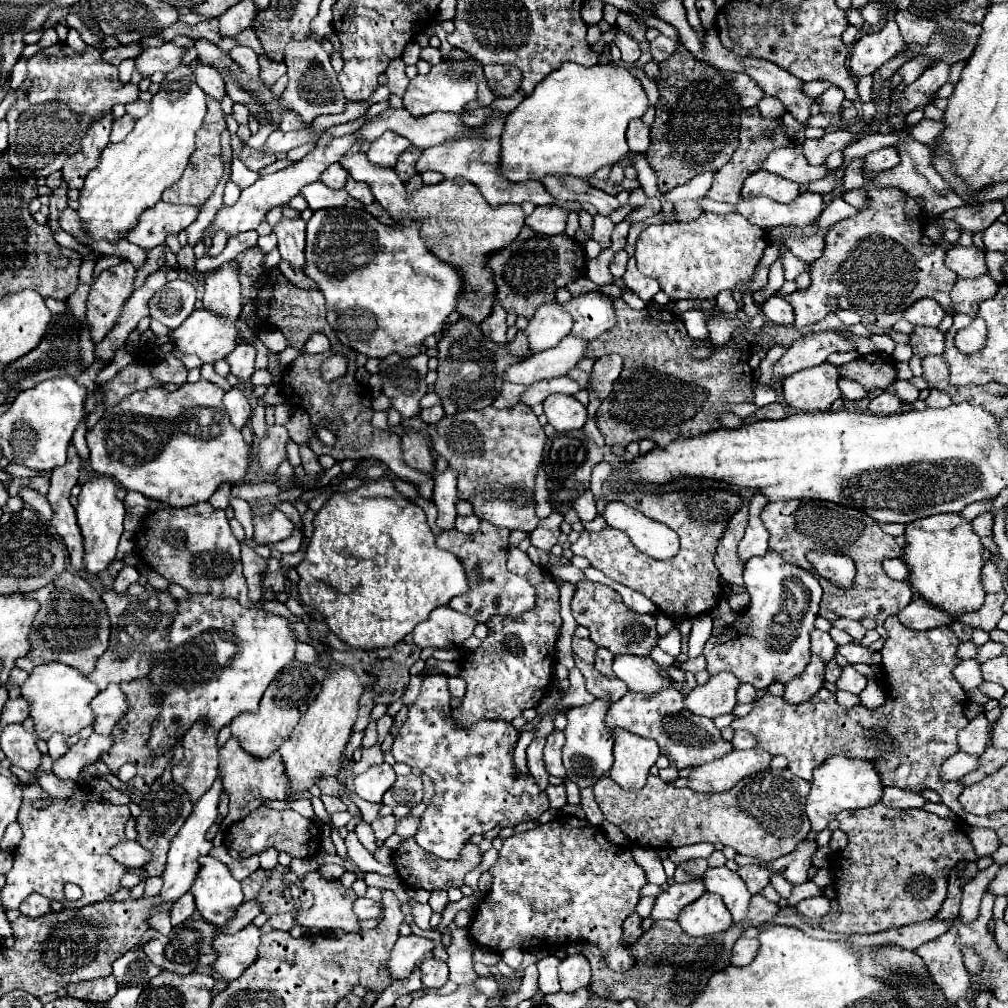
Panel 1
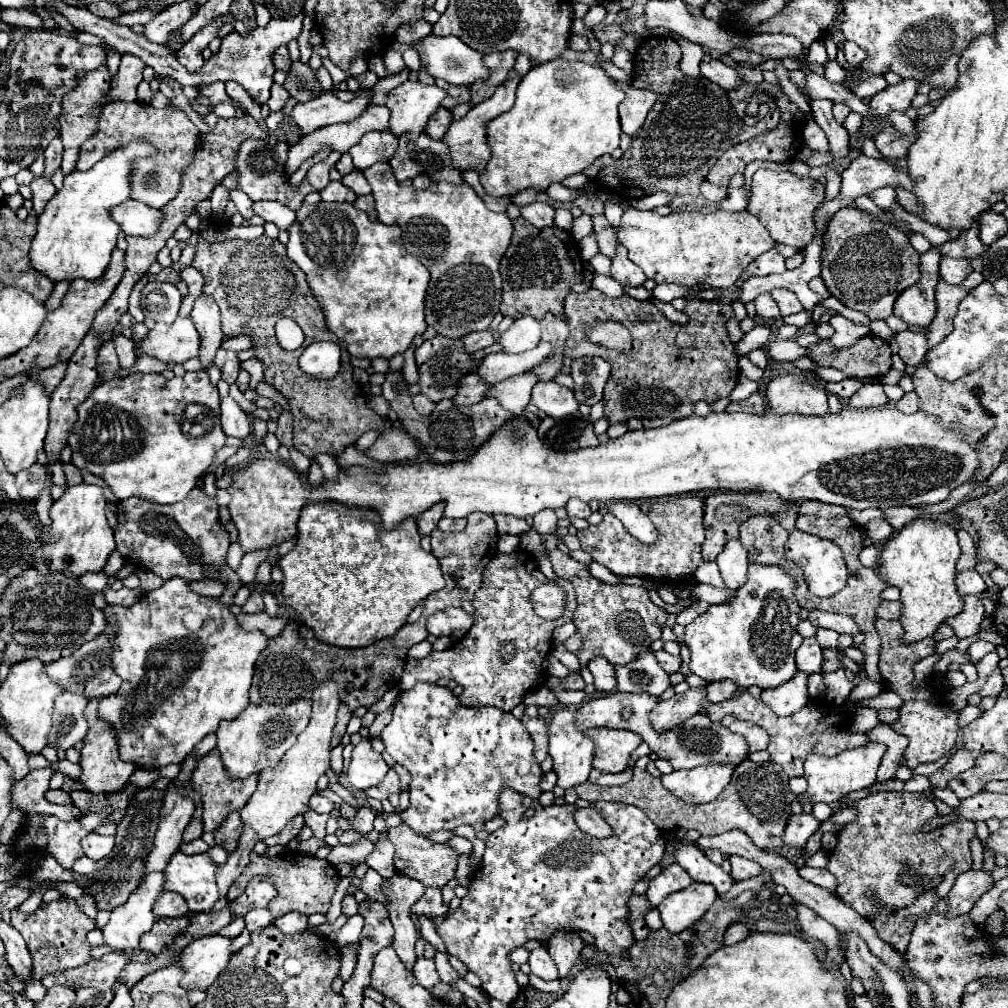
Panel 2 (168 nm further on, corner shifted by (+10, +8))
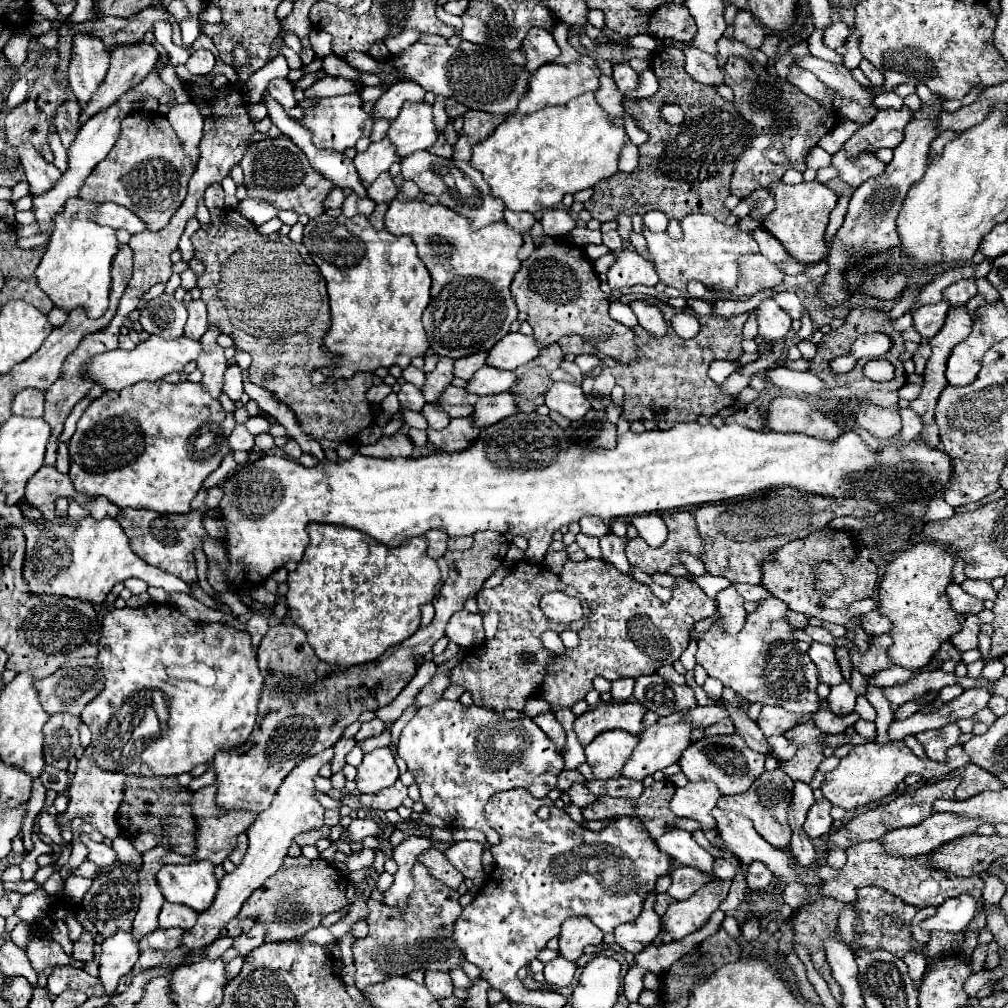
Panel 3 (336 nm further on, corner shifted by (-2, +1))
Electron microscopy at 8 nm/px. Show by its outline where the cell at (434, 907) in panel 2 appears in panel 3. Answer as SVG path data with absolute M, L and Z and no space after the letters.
M419 862L411 868L415 882L413 898L409 900L405 912L399 908L385 908L375 904L373 898L367 900L369 916L369 934L363 940L351 944L353 962L357 966L355 986L363 990L369 984L385 982L393 976L393 972L413 972L413 970L443 970L451 972L461 968L465 962L463 950L453 942L453 924L461 916L459 892L435 880L427 868Z

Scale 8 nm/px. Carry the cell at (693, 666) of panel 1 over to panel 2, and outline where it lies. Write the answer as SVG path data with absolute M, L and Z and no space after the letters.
M657 651L655 657L657 657L657 663L659 663L667 673L677 673L679 667L681 667L681 657L669 655L667 651Z

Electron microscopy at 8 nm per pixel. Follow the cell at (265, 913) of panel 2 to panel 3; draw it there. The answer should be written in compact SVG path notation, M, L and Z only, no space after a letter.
M259 922L245 934L239 934L233 940L233 948L239 952L241 958L247 958L247 954L251 954L255 948L259 948L263 944L263 926L259 926Z

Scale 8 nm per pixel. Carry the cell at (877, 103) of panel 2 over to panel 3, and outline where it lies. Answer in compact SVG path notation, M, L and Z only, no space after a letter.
M879 110L879 114L865 126L861 126L845 144L847 158L859 158L859 154L875 154L879 148L895 150L903 142L903 128L911 120L913 112L905 110Z

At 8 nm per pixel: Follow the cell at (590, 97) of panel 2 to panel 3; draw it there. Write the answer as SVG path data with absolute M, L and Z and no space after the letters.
M593 92L581 94L581 96L577 96L577 98L569 100L569 102L567 102L567 104L563 104L563 106L545 106L545 108L541 108L541 110L533 112L533 114L513 114L513 118L515 118L515 122L513 122L513 124L505 124L505 120L503 120L487 140L483 140L483 142L475 144L475 146L471 148L471 162L469 162L475 170L479 170L479 172L483 174L483 180L491 186L491 194L493 194L493 196L497 196L497 198L501 198L509 210L515 210L515 212L525 210L525 212L535 214L535 212L539 212L539 210L553 208L555 204L559 204L559 202L563 200L563 194L575 194L575 192L579 192L579 190L593 188L599 180L609 178L609 176L613 176L613 174L617 172L617 158L619 158L619 152L621 152L621 148L623 148L623 144L625 144L627 134L625 134L625 130L623 130L623 128L617 128L617 126L613 126L613 124L609 122L607 112L605 112L597 102L595 102Z

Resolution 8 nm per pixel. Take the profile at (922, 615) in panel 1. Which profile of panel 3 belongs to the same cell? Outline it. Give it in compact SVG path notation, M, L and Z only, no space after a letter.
M871 610L863 616L859 616L859 624L861 628L869 634L869 636L877 636L877 634L885 634L891 628L891 622L887 622L887 618L883 618L879 614L879 610Z

